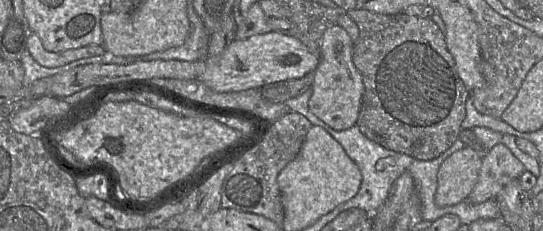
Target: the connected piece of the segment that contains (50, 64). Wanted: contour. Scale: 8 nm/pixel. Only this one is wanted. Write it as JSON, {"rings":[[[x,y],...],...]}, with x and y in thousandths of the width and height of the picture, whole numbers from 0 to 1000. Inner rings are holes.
{"rings":[[[57,139],[50,169],[50,212],[66,268],[87,294],[110,290],[151,251],[188,238],[195,221],[190,195],[160,195],[114,225],[90,225],[79,203],[64,139]]]}

